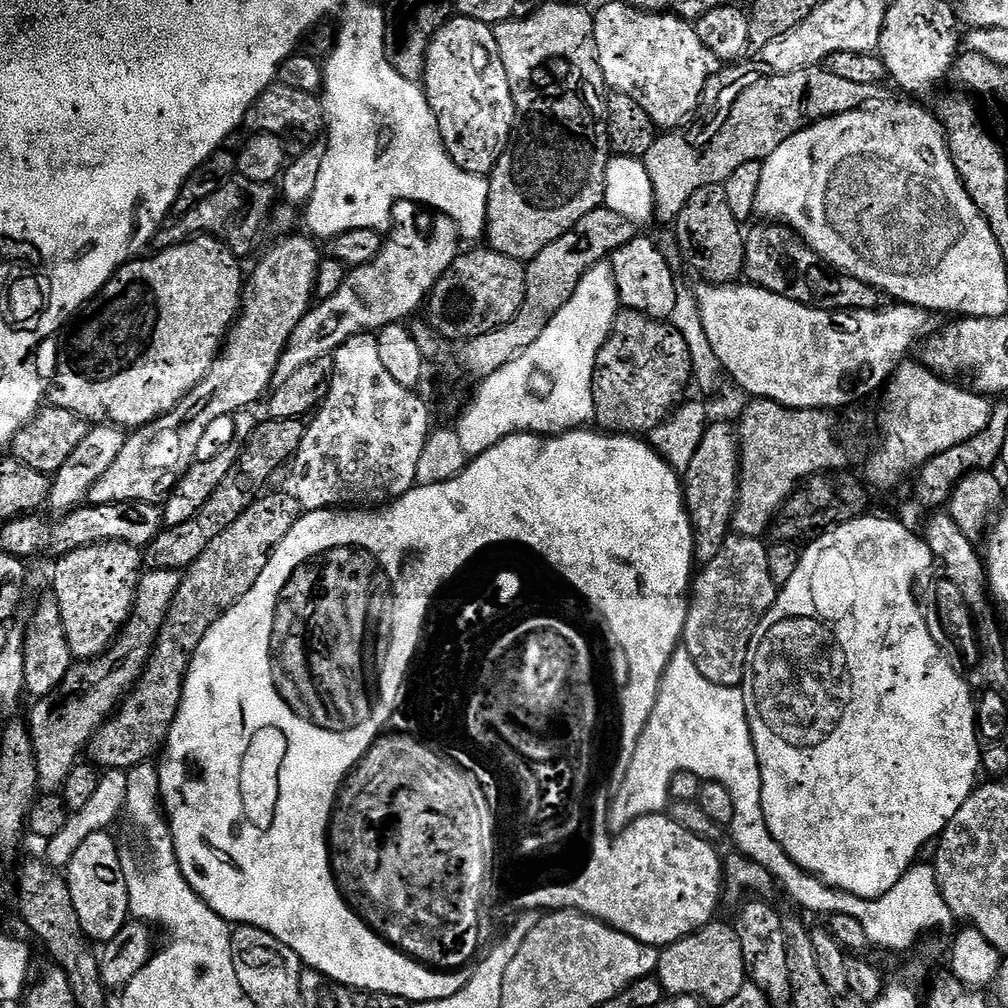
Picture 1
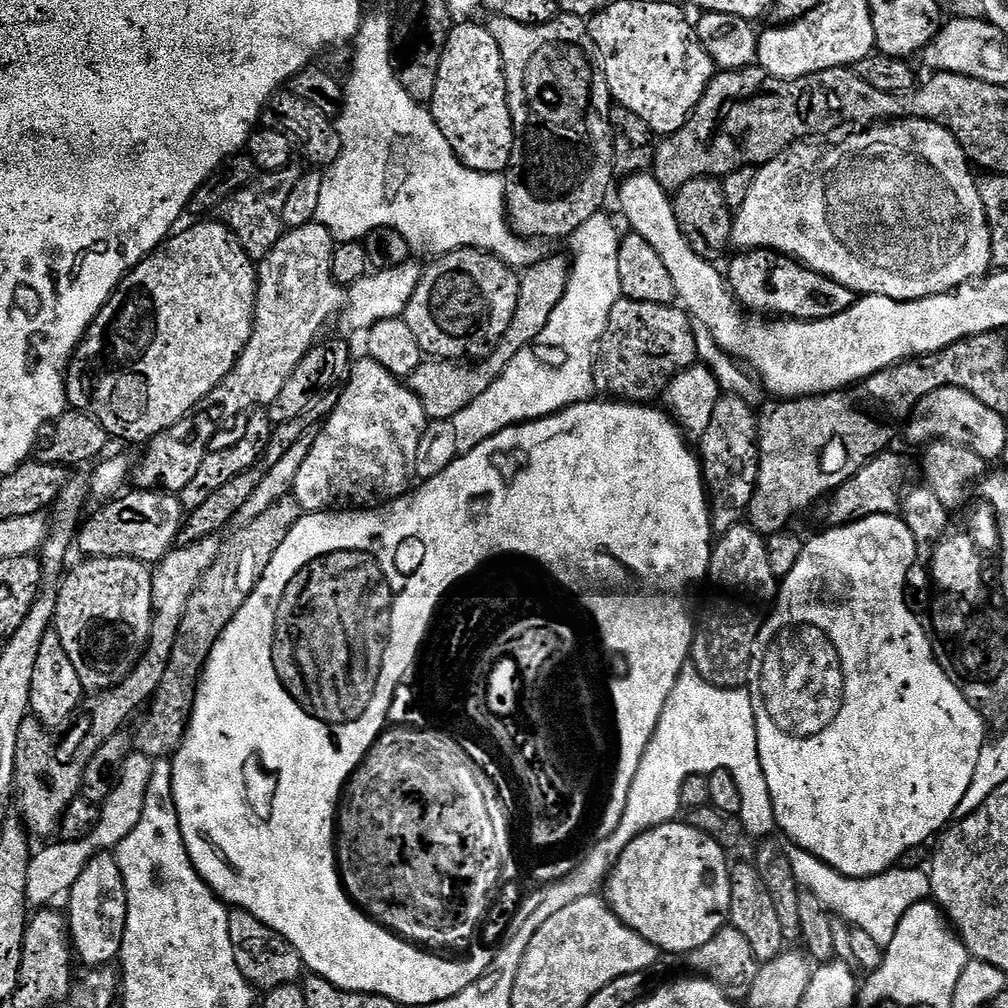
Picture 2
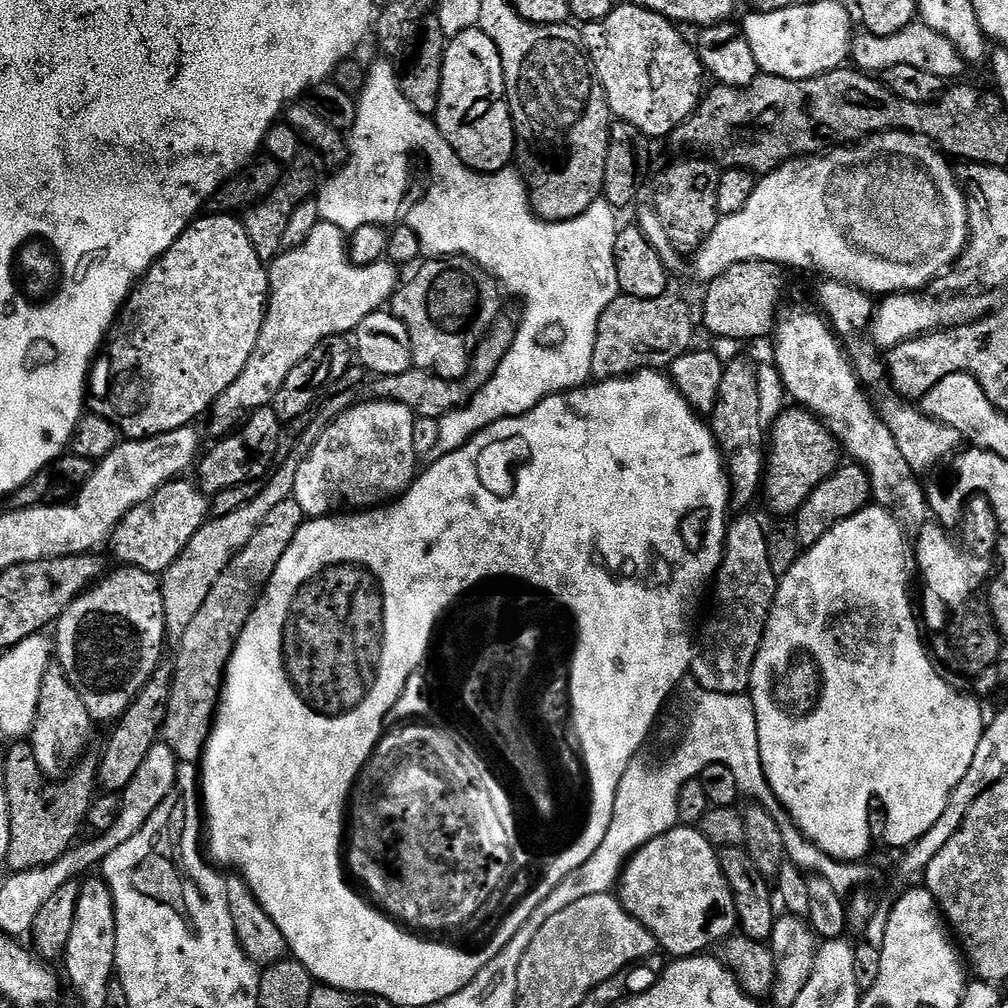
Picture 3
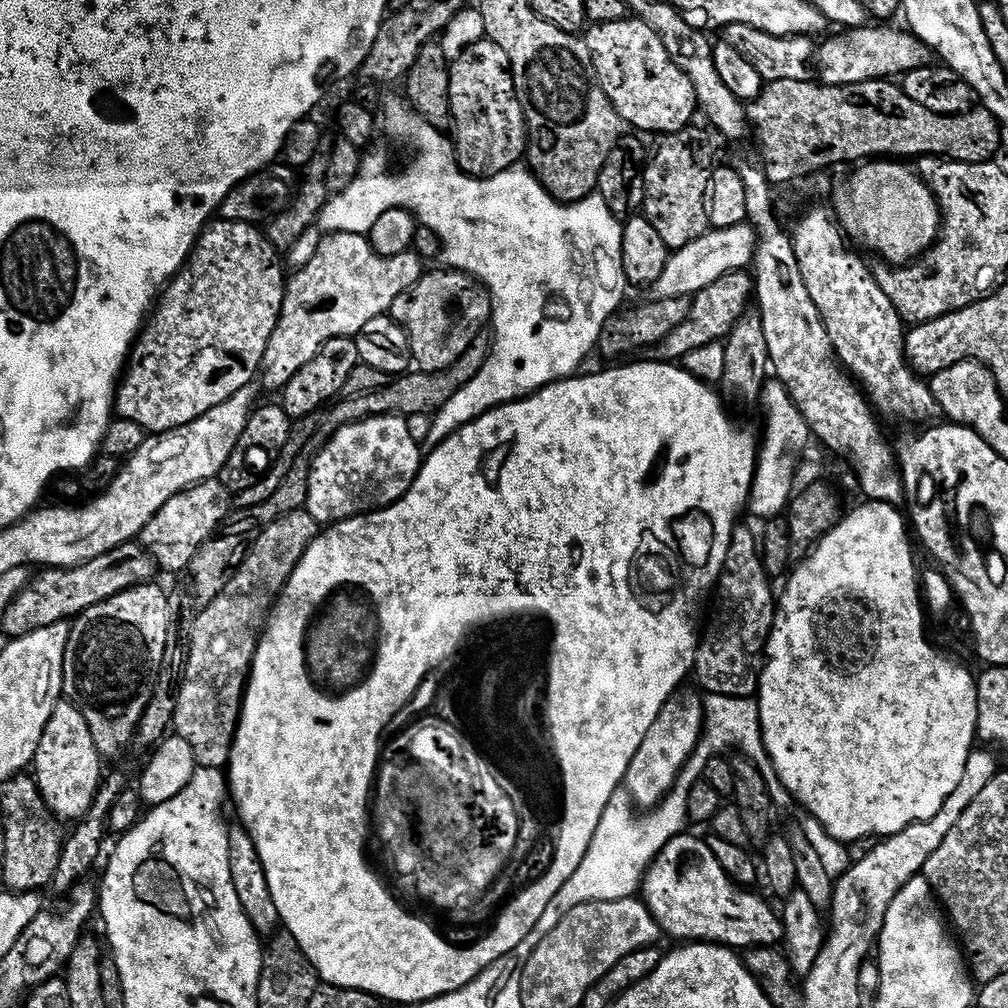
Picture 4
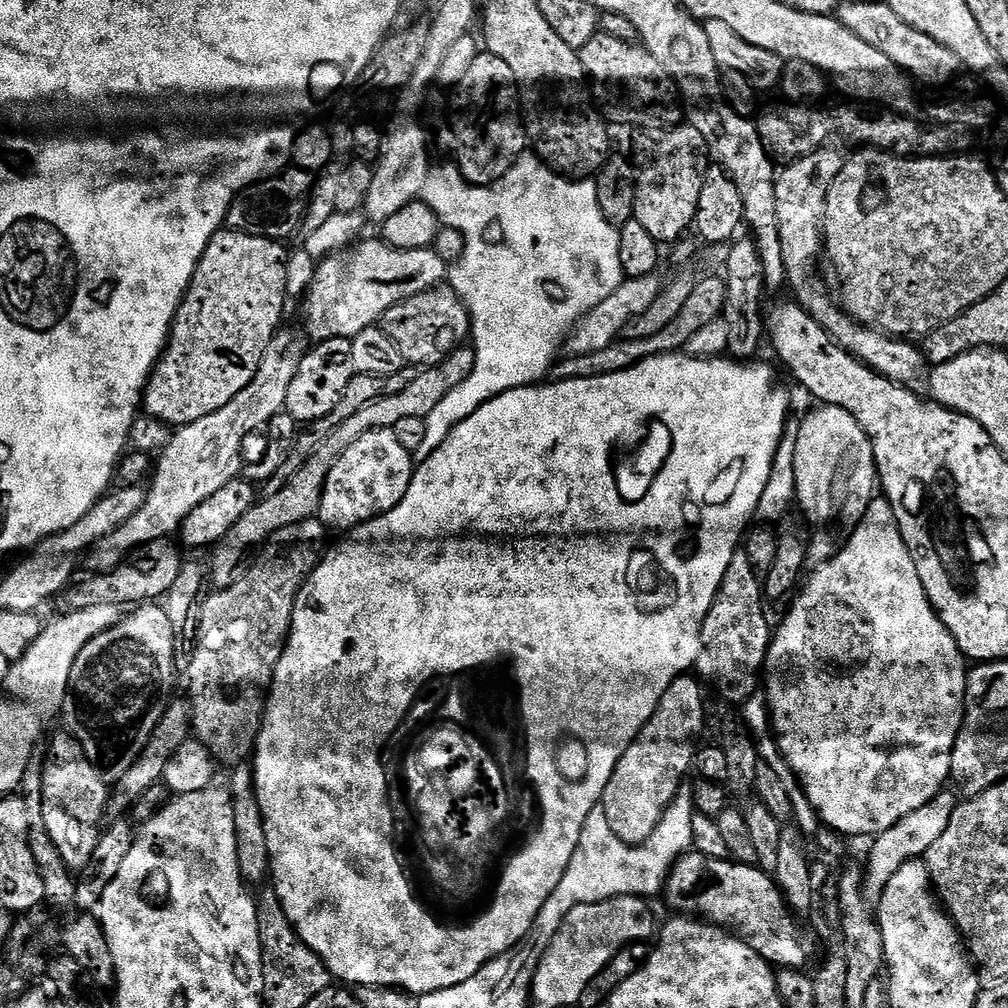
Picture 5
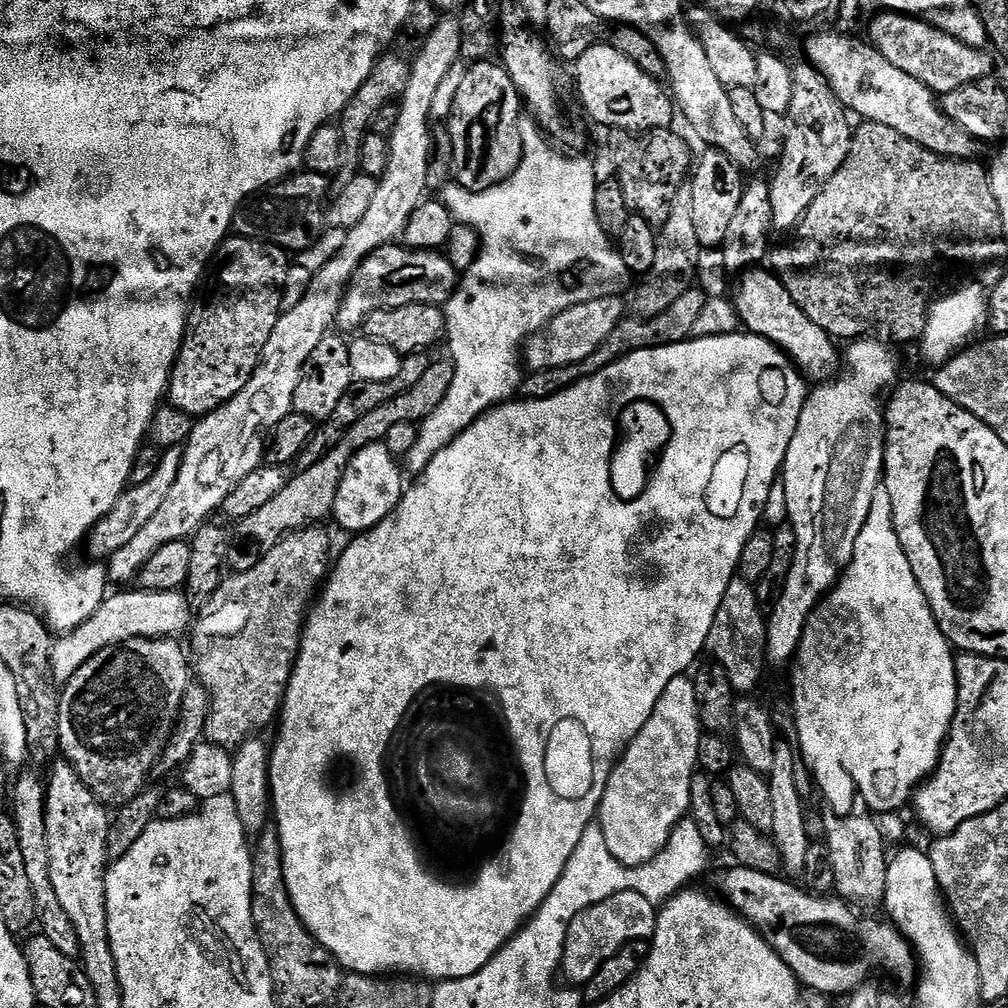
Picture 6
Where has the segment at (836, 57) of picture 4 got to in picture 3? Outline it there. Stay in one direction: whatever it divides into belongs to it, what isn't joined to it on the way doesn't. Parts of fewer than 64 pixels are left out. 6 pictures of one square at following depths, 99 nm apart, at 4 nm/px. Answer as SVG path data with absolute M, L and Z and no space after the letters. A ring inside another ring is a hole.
M913 22L898 30L898 34L889 36L857 35L852 41L850 60L865 74L886 74L894 66L914 66L917 70L926 70L926 74L938 74L938 78L945 82L952 82L955 76L962 75L966 69L966 61L954 45L940 32L922 22Z

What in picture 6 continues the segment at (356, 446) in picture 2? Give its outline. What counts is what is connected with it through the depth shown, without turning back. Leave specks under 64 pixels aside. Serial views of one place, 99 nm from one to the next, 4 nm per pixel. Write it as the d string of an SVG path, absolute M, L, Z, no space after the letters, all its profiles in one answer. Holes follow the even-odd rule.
M383 442L364 446L354 454L354 458L350 458L350 466L346 466L346 472L342 474L331 519L336 520L338 527L352 532L348 534L368 532L395 510L405 491L406 476L398 457L390 454Z

